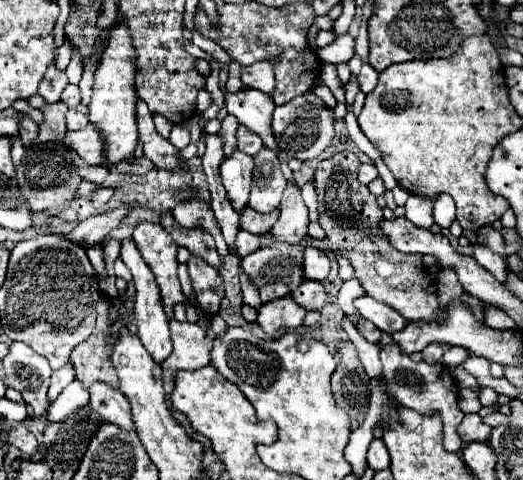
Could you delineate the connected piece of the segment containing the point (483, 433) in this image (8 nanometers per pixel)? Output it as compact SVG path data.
M466 414L462 424L458 426L458 434L460 434L464 444L470 444L470 442L488 442L490 430L492 428L482 422L480 414Z

